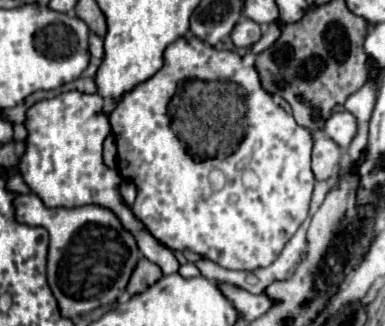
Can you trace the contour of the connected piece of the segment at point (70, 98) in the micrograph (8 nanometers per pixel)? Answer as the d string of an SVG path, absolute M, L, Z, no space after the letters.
M76 90L64 92L56 98L42 100L28 110L28 148L20 160L18 172L26 180L26 184L36 192L44 204L50 208L64 204L66 208L80 204L100 204L104 208L112 208L116 216L120 216L122 224L136 236L140 252L158 264L164 274L178 272L178 260L170 248L162 246L146 228L136 220L132 210L124 204L118 192L118 184L122 182L120 174L102 162L102 142L110 134L108 118L100 112L102 100L96 94L80 94Z

